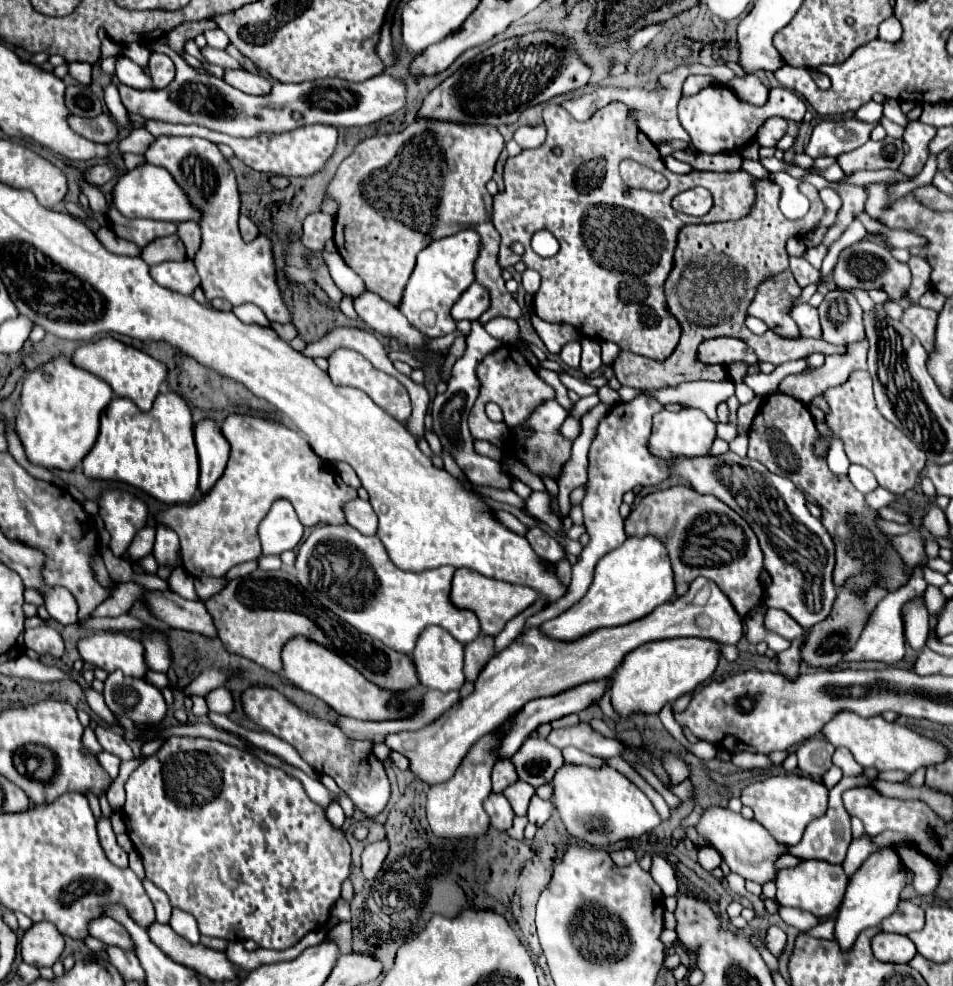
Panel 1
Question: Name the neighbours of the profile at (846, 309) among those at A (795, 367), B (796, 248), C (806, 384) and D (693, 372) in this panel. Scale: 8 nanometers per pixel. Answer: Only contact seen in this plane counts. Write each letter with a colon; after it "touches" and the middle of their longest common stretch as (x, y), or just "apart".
A: apart
B: apart
C: touches (856, 342)
D: touches (831, 343)

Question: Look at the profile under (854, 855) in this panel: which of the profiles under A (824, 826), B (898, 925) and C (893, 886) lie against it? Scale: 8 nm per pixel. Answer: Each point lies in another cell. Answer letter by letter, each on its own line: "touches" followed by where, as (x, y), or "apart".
A: touches (846, 851)
B: apart
C: touches (864, 861)

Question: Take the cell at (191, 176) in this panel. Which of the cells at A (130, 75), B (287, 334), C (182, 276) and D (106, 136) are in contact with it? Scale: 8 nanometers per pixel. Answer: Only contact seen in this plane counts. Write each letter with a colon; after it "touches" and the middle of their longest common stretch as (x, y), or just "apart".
A: apart
B: touches (281, 323)
C: touches (197, 272)
D: apart

